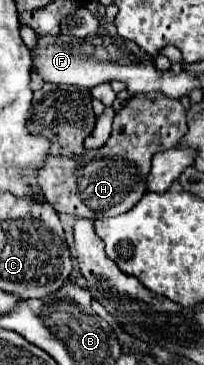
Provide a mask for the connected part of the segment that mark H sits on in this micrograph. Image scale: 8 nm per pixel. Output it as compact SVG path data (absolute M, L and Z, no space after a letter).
M158 92L152 94L136 94L124 110L114 116L110 140L98 150L86 150L78 158L64 158L64 156L48 156L48 162L38 168L38 184L56 212L66 212L78 218L110 218L122 212L128 212L136 202L146 194L146 176L150 172L150 160L156 152L176 148L178 140L186 134L186 116L184 106L180 100L168 100Z

